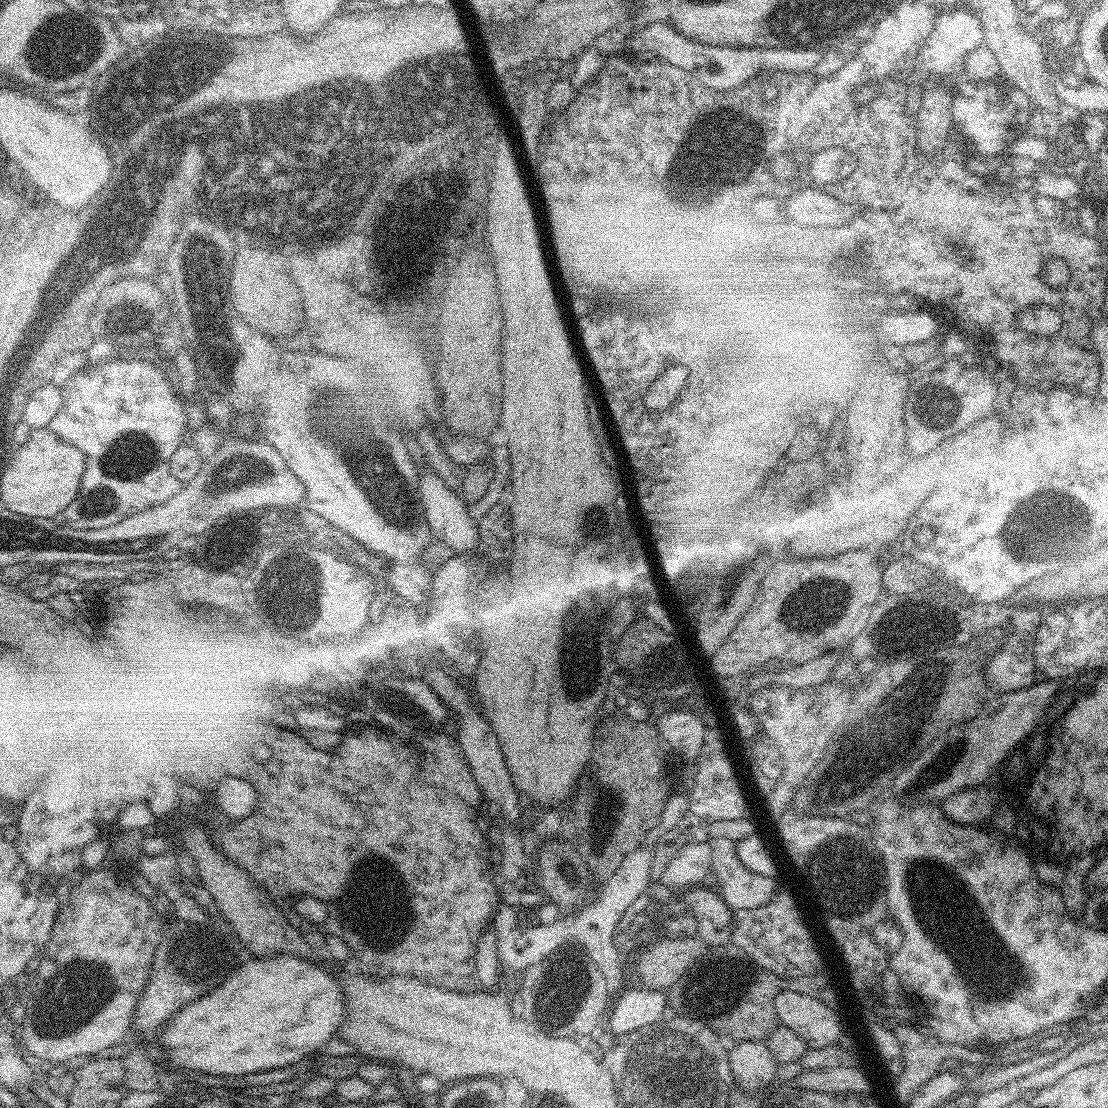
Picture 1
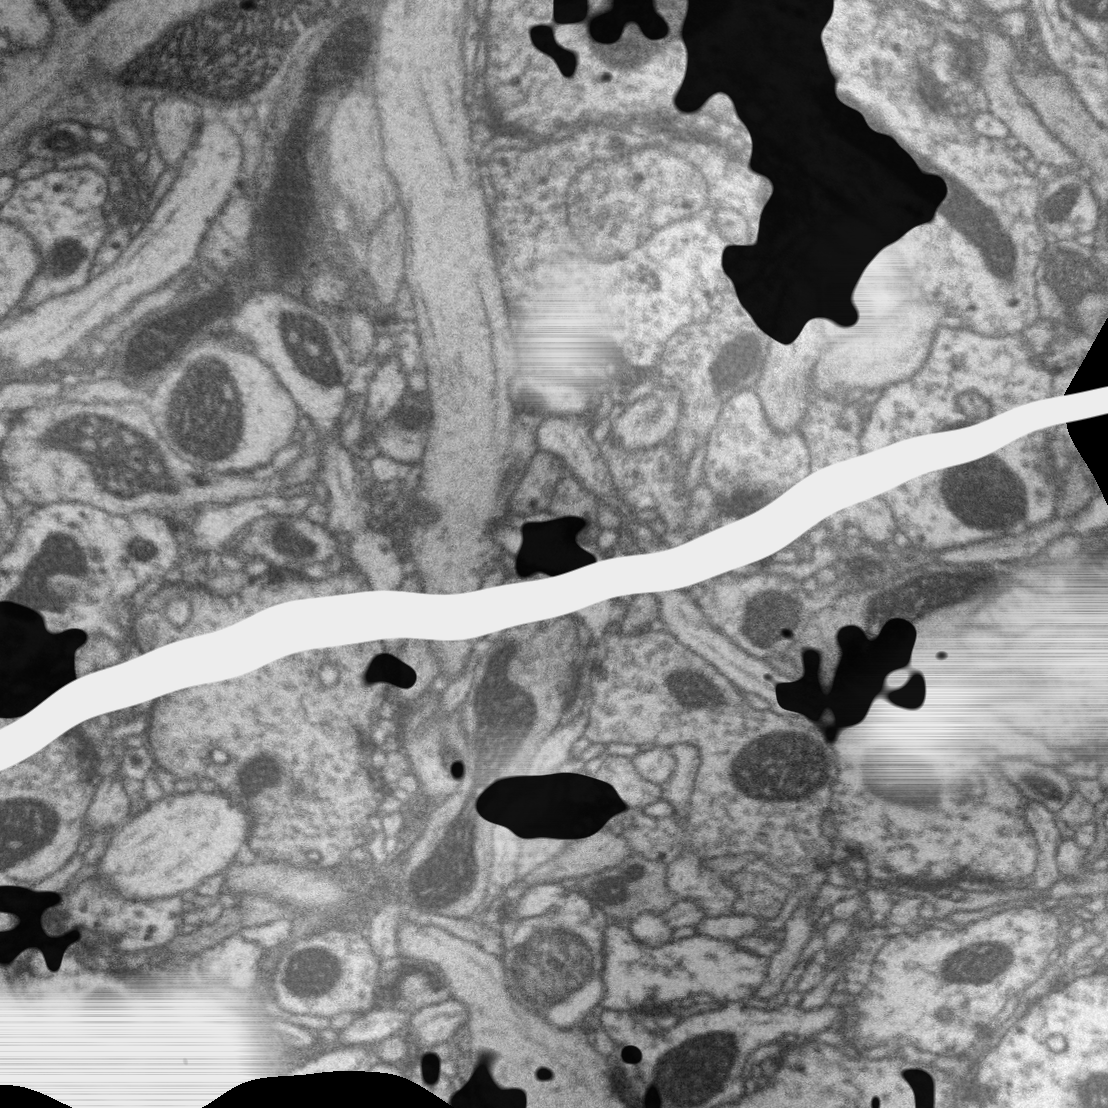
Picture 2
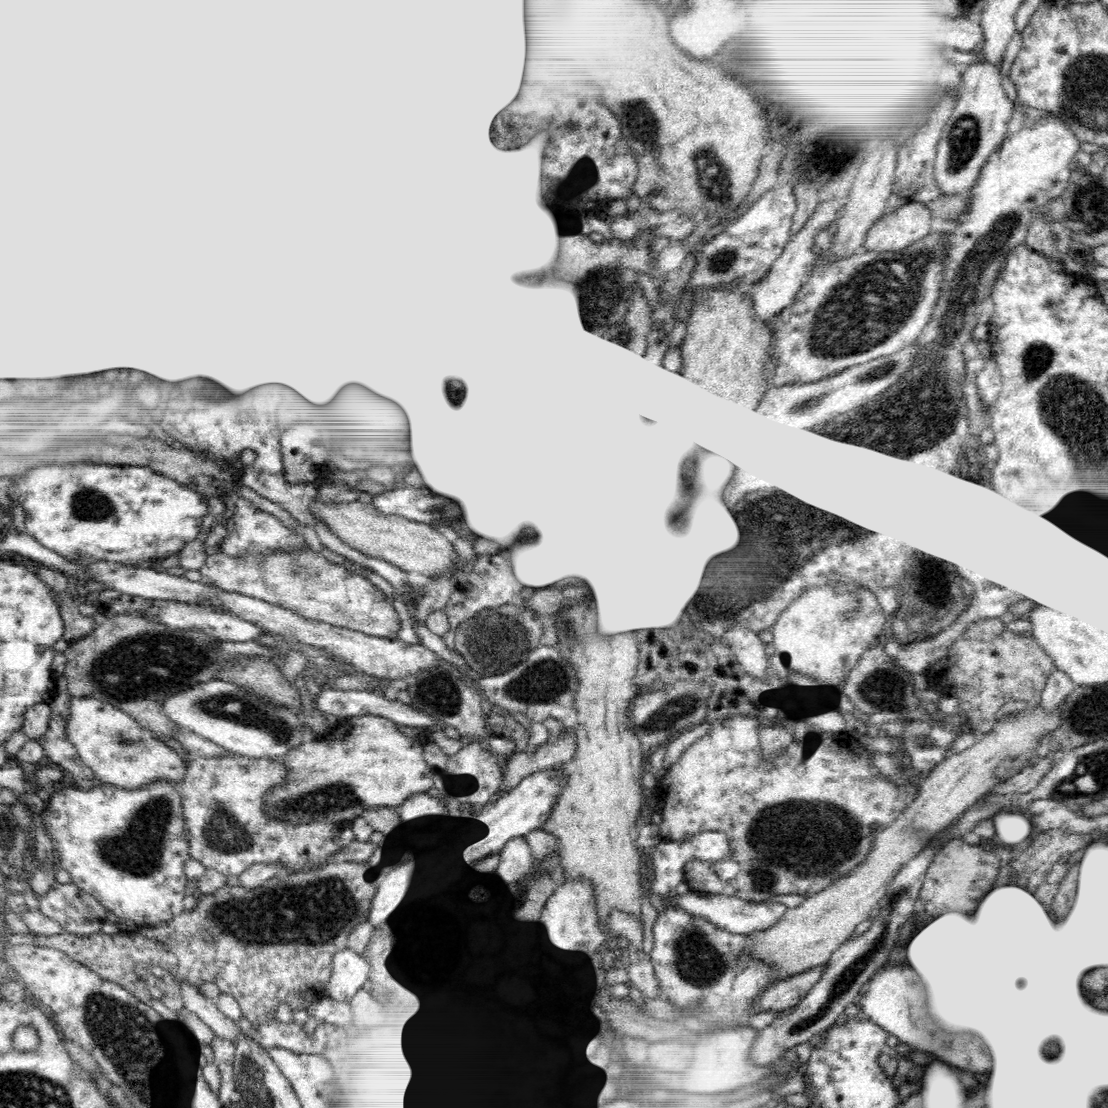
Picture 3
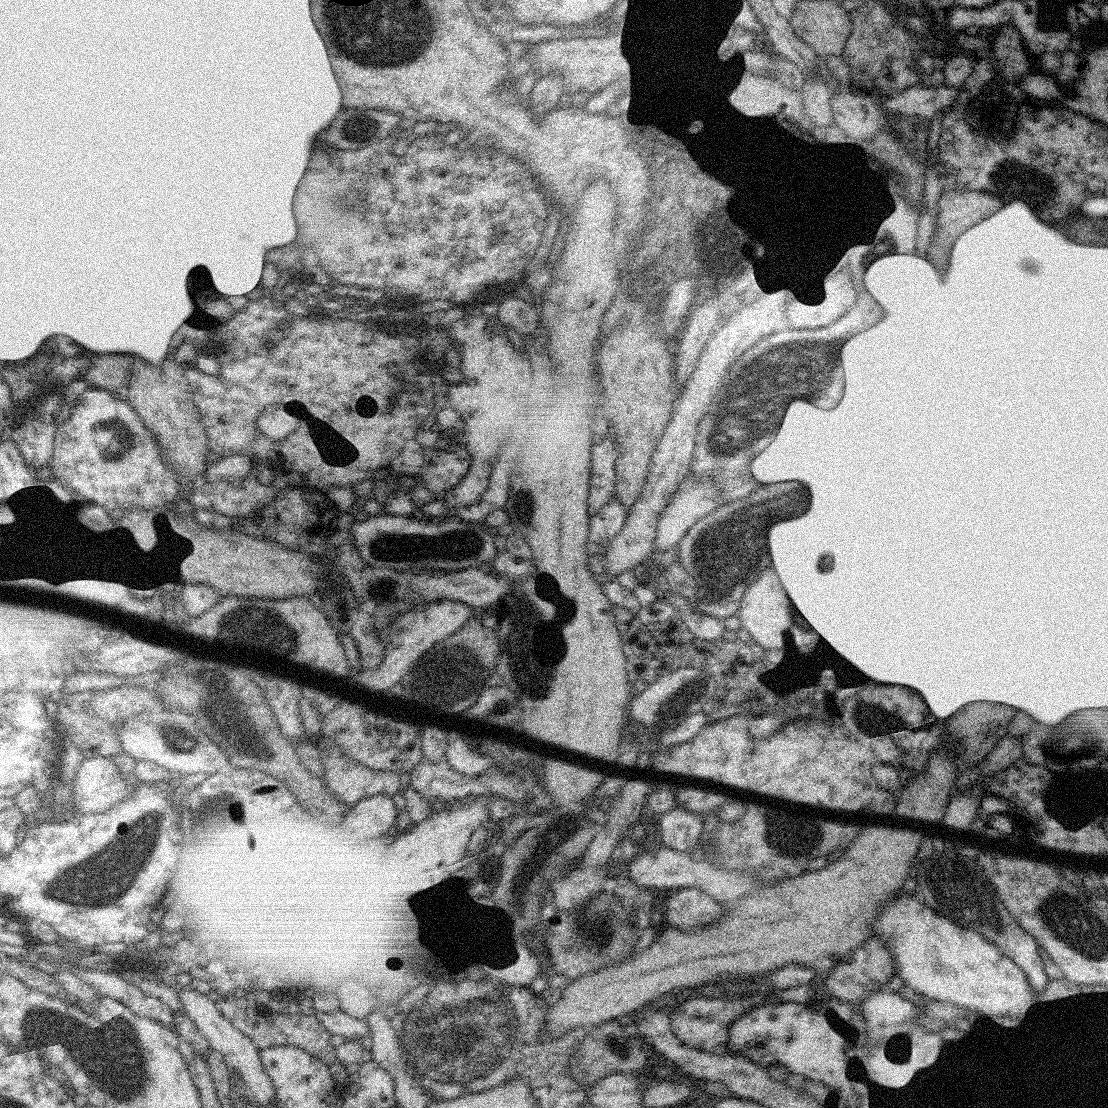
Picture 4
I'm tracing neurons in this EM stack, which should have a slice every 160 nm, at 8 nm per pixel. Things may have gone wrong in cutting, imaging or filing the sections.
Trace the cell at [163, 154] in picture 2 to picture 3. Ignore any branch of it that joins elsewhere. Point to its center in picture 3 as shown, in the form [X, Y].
[909, 224]

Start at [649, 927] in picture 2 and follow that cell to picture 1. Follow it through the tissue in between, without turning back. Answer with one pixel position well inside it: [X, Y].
[750, 1064]

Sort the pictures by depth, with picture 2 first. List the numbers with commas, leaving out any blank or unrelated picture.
2, 1, 4, 3

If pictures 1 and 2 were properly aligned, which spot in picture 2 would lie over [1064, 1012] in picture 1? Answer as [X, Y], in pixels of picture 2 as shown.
[1014, 871]

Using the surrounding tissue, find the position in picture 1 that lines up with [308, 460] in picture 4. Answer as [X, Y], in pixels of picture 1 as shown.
[760, 462]

